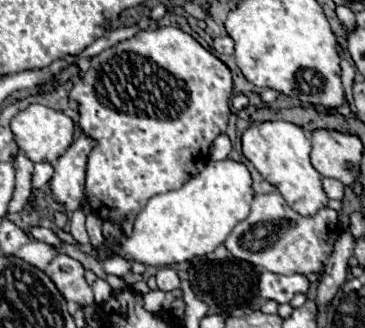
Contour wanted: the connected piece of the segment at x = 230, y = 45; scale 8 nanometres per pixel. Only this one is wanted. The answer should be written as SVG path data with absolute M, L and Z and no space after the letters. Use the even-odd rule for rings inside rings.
M224 35L224 37L216 37L216 39L214 39L214 49L216 49L218 53L232 55L232 53L234 53L234 41L232 41L228 35Z

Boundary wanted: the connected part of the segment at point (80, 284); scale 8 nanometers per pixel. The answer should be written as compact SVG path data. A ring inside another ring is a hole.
M58 253L44 271L56 283L56 287L60 289L60 293L64 295L66 301L74 301L80 307L94 303L92 289L84 279L84 267L76 259L68 257L64 253Z

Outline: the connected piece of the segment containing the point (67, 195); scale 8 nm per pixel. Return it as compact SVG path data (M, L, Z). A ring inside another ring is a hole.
M80 135L76 141L72 141L66 153L58 157L54 165L50 193L70 213L80 209L84 203L84 175L88 151L92 151L92 139Z

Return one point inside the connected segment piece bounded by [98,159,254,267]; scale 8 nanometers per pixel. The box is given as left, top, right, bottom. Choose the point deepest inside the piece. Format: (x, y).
(174, 227)

